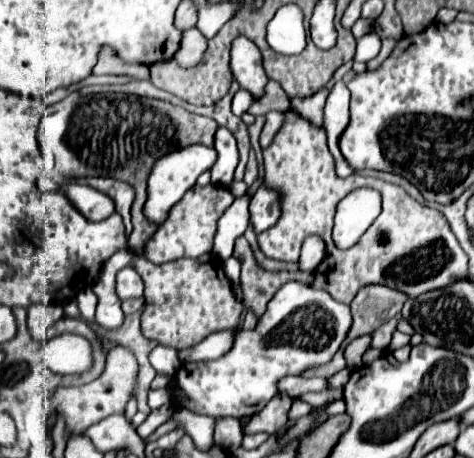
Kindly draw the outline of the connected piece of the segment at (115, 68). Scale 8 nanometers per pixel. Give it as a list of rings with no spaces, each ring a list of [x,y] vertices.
[[[103,46],[99,52],[99,60],[93,68],[93,74],[131,74],[139,78],[139,64],[127,64],[123,62],[113,48]]]

